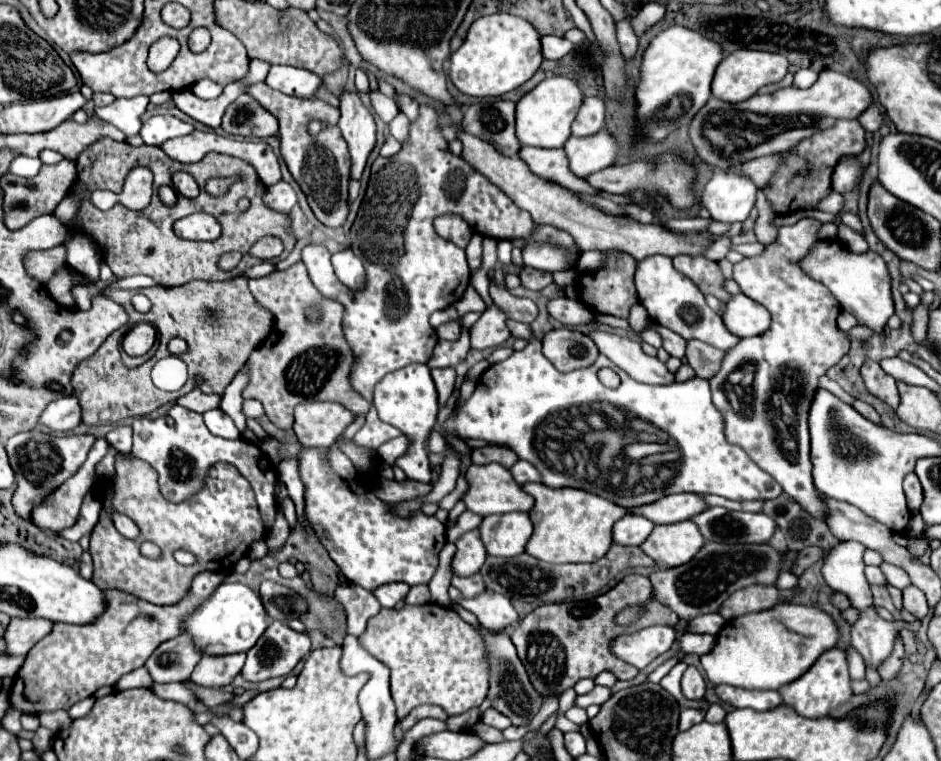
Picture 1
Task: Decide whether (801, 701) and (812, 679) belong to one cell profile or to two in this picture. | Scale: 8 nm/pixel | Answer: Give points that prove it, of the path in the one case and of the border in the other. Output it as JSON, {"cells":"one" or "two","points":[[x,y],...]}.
{"cells":"one","points":[[804,686]]}

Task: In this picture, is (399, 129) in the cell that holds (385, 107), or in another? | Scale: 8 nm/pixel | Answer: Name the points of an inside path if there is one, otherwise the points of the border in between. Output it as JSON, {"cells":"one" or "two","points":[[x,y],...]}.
{"cells":"two","points":[[388,125],[399,114],[400,111]]}

